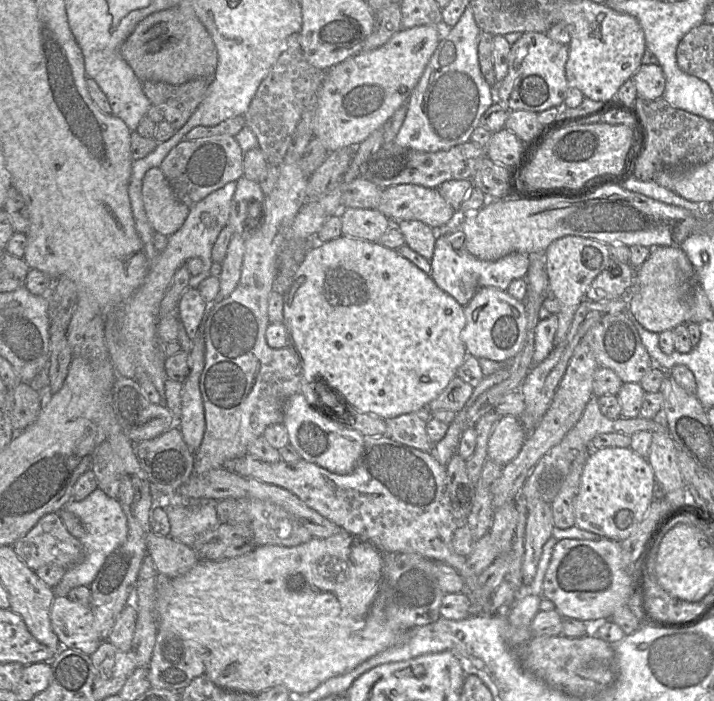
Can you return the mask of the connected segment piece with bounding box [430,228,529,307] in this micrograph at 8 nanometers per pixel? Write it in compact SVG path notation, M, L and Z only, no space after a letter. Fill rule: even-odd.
M433 228L433 230L437 239L430 260L430 276L441 290L455 298L461 306L465 307L475 293L483 287L492 286L506 291L513 280L526 277L529 268L529 255L511 253L496 261L480 260L465 248L453 248L446 228Z

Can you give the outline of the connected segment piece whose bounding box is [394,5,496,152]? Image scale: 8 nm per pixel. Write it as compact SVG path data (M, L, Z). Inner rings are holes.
M468 5L458 23L440 40L412 91L405 119L394 139L395 145L421 152L438 152L470 141L482 115L496 102L495 91L484 79L479 66L481 32Z

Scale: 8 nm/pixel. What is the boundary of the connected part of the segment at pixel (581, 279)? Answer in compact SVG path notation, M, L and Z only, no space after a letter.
M565 236L553 241L544 254L549 290L560 302L555 346L565 338L579 304L586 299L589 285L607 266L611 255L608 245L579 236Z

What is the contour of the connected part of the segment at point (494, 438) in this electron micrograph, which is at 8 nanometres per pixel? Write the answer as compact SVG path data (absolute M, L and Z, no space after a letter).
M502 416L489 436L488 458L505 466L518 455L526 441L527 433L520 418Z

